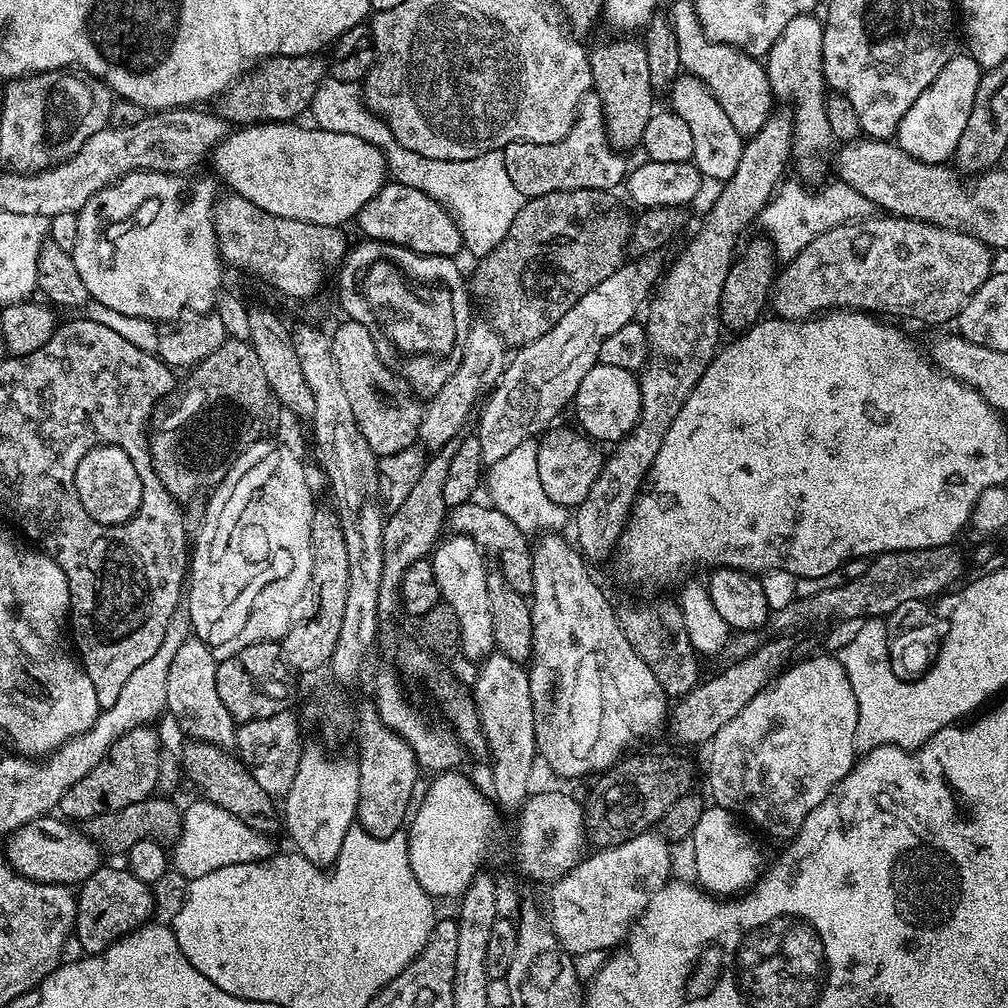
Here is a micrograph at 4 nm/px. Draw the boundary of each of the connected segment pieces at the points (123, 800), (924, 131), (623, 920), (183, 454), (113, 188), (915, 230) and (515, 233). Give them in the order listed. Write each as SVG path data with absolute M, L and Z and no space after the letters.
M134 728L113 742L105 757L80 782L67 790L60 800L59 815L72 822L83 822L92 820L98 814L134 806L134 802L142 802L153 795L157 791L156 783L160 784L162 780L160 736L153 728Z
M958 52L952 56L950 62L939 72L938 78L915 99L910 110L903 115L899 126L904 128L904 136L896 140L899 147L927 164L949 161L966 128L981 75L982 69L968 53Z
M649 830L638 834L637 836L632 836L626 842L621 844L616 844L613 848L602 848L593 851L593 856L591 854L585 855L581 859L579 864L576 864L566 876L563 876L561 880L555 881L551 885L552 888L548 892L548 908L546 904L546 915L552 925L552 933L558 938L558 942L563 946L567 952L571 952L573 957L581 958L587 952L600 952L603 948L608 948L607 950L612 950L617 947L627 937L631 927L640 919L642 913L647 910L648 904L654 898L654 894L658 894L658 890L662 890L664 885L669 883L670 877L673 875L672 872L672 852L668 847L670 847L669 841L665 839L663 835L657 834L655 831Z
M225 339L214 354L207 356L191 369L192 377L188 385L179 393L180 404L176 404L160 420L160 425L151 429L148 437L149 452L152 455L152 468L162 486L176 501L192 500L199 492L207 493L228 479L228 472L237 458L255 440L261 439L264 428L264 415L268 412L270 393L266 374L262 374L262 362L254 354L247 340Z
M131 172L98 190L86 206L80 208L78 242L74 242L72 261L95 303L110 306L110 310L118 310L118 314L153 322L175 321L172 319L187 308L192 314L208 314L215 309L226 273L212 221L212 210L218 199L217 181L196 175Z
M873 214L867 220L853 220L851 224L834 226L814 242L810 242L804 247L794 259L787 261L779 269L778 275L773 283L770 293L770 308L779 319L782 320L807 320L817 314L823 314L829 310L859 310L861 312L871 312L873 314L887 314L892 316L909 316L912 320L921 320L924 324L944 324L955 321L959 316L962 306L986 282L986 278L992 275L994 265L992 265L993 249L985 244L979 236L971 236L969 232L961 232L959 228L942 228L939 224L929 224L926 220L911 220L908 216L894 216L891 214Z
M562 190L554 194L542 194L525 199L524 205L518 210L517 217L510 225L509 233L502 238L502 242L488 256L476 264L476 273L470 276L471 295L473 297L484 296L485 302L488 303L486 319L496 333L503 338L505 345L523 346L542 338L542 334L546 334L546 330L550 330L550 326L554 326L554 322L558 322L558 318L562 318L562 314L566 314L566 310L570 310L570 306L574 306L574 302L578 302L578 298L582 298L582 294L594 290L598 286L598 282L606 282L606 278L610 278L610 274L614 274L625 264L628 240L632 236L634 220L631 215L628 217L627 210L614 197L612 192L603 192L602 190Z

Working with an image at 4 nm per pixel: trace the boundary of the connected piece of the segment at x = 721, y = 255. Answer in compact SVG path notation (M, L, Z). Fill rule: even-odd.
M774 110L766 118L762 130L758 134L747 137L742 150L742 159L738 161L738 170L729 180L723 181L720 197L712 204L708 217L704 220L704 228L700 229L696 237L689 242L680 260L676 261L672 269L667 269L663 278L659 281L650 303L647 305L648 320L643 321L644 333L648 336L648 361L644 363L639 373L640 381L640 417L633 426L632 431L621 440L615 441L612 453L604 456L604 466L601 468L598 478L594 478L594 486L590 486L590 494L581 504L574 509L574 528L576 524L576 536L574 543L580 549L580 555L585 561L604 560L608 554L617 549L620 535L624 532L624 525L628 523L633 504L640 495L645 476L648 475L654 458L658 458L658 450L662 450L662 442L666 438L666 430L678 418L678 410L690 398L694 386L706 374L710 362L715 358L718 345L721 343L720 330L720 299L722 298L722 282L726 282L726 274L730 270L734 257L741 243L740 235L748 223L759 217L764 205L772 198L778 185L785 179L784 171L790 168L792 154L792 117L787 111Z

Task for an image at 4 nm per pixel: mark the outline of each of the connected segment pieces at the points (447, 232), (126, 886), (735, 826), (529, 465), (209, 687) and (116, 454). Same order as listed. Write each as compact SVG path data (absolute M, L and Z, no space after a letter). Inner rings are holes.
M395 182L385 183L380 193L366 206L362 206L358 217L358 225L369 240L385 240L403 248L409 248L431 256L459 257L464 248L463 236L456 225L456 218L447 208L422 190Z
M101 866L79 885L76 896L74 938L82 942L82 950L90 956L105 952L114 942L128 936L135 928L149 923L152 916L153 889L137 878L127 867Z
M709 805L690 837L694 854L695 879L706 892L720 898L739 895L752 887L764 870L762 852L747 827L735 813L724 807Z
M535 439L520 443L515 450L510 450L506 458L487 465L486 468L486 488L488 484L488 496L493 508L502 510L518 530L525 534L543 534L546 532L563 533L564 527L569 527L569 509L558 506L558 502L553 502L542 490L542 481L538 479L538 443Z
M189 638L182 644L174 656L170 665L169 682L166 686L167 711L172 712L174 719L180 723L180 728L184 732L189 732L192 740L200 740L204 744L219 744L228 746L236 739L236 729L238 727L232 715L226 710L226 706L220 704L220 699L216 693L216 665L217 655L211 648L198 639Z
M100 444L92 447L82 456L74 474L74 486L81 499L82 506L88 511L90 518L106 525L118 525L126 518L136 502L140 492L141 480L138 472L130 461L127 452L118 445ZM110 468L110 470L104 470Z

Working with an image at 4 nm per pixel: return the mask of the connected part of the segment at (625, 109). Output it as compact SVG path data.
M620 34L617 40L604 40L595 49L589 51L588 61L592 67L592 83L594 91L599 94L600 101L604 104L604 121L608 131L608 140L612 147L617 150L629 150L628 148L637 147L640 144L642 134L646 130L646 122L650 122L654 105L654 93L650 86L650 65L646 63L646 46L643 39L636 38L631 40L631 35Z

